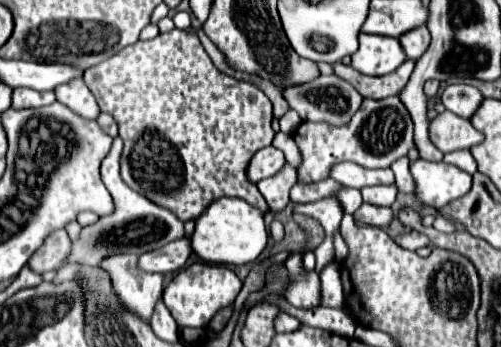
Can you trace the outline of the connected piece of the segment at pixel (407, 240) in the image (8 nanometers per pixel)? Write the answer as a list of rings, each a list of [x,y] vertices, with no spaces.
[[[417,230],[399,236],[395,242],[401,244],[403,248],[407,248],[407,250],[417,250],[417,248],[423,248],[423,246],[433,246],[433,242],[429,240],[429,236],[421,234],[421,232],[417,232]]]

